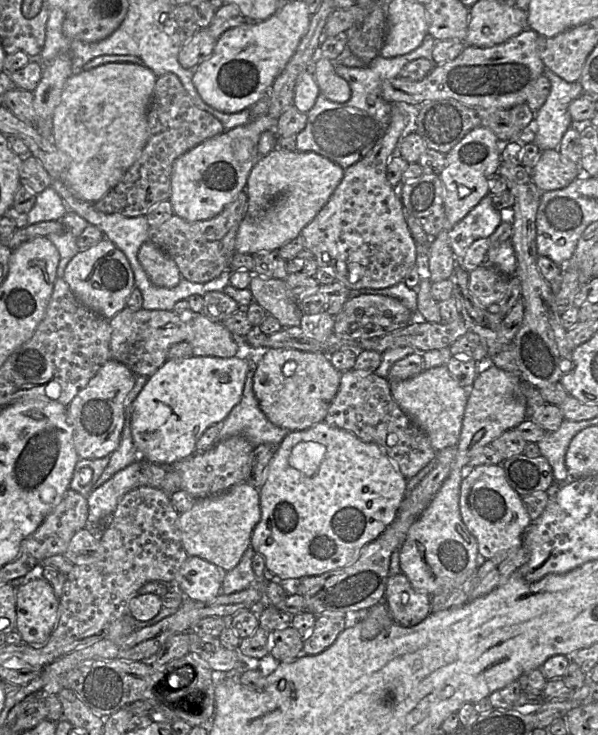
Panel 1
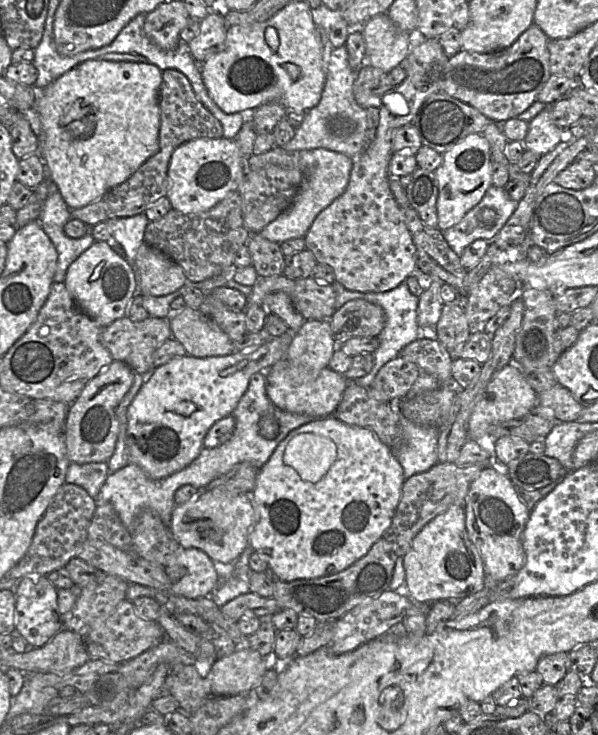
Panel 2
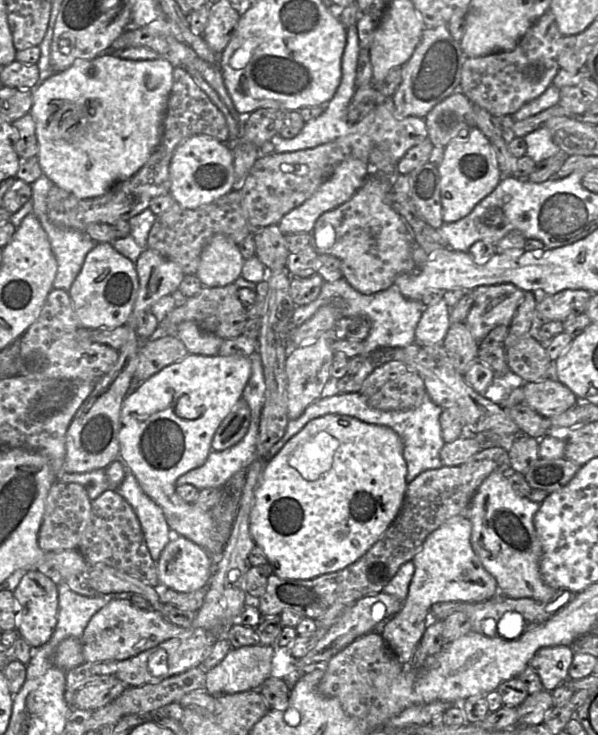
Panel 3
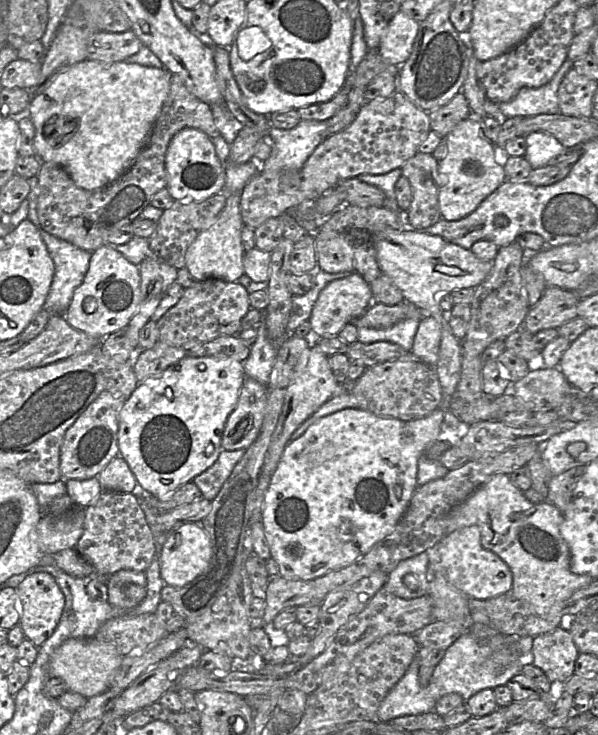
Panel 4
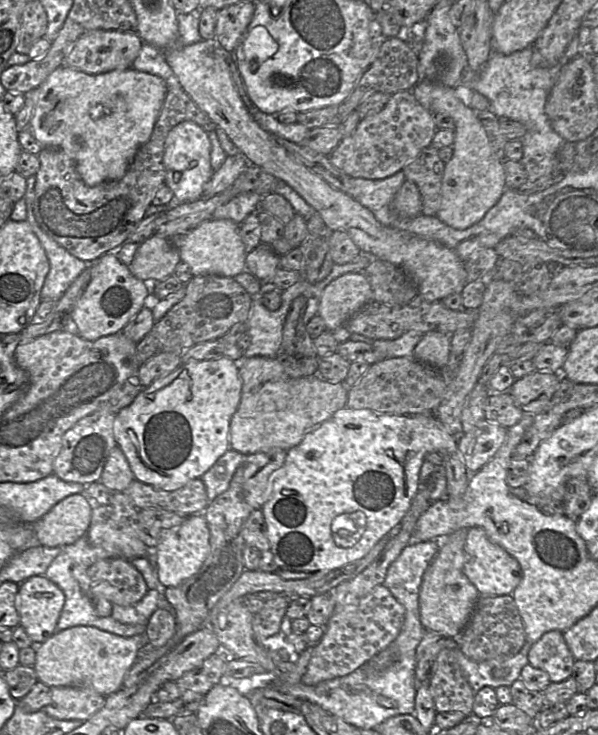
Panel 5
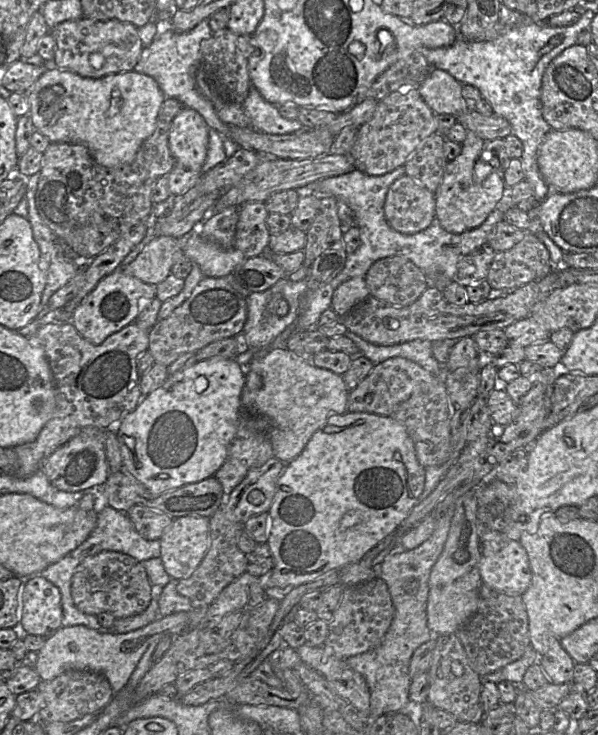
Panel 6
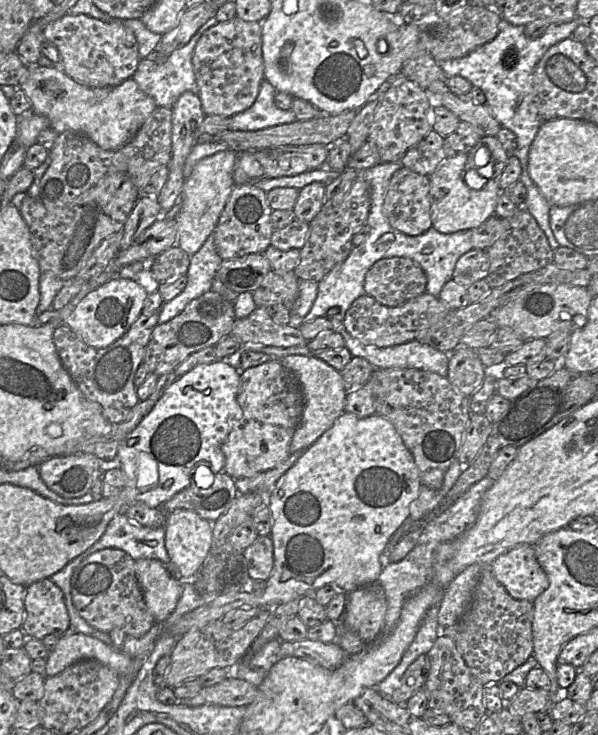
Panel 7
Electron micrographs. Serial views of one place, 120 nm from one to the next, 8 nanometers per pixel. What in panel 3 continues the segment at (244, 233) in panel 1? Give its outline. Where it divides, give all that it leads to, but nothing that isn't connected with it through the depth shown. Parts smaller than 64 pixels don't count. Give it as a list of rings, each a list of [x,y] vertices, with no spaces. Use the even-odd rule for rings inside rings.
[[[347,159],[337,165],[331,177],[300,206],[294,208],[277,224],[284,235],[294,233],[310,233],[317,219],[325,212],[337,208],[347,202],[363,185],[368,177],[368,165],[359,159]]]

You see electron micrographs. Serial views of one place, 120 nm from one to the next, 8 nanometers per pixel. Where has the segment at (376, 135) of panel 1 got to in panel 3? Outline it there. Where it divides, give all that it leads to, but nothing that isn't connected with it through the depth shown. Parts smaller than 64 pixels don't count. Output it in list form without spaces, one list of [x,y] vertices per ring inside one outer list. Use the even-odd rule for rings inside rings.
[[[352,25],[347,29],[347,41],[342,56],[342,76],[340,84],[332,97],[332,99],[326,104],[325,111],[312,120],[305,122],[301,131],[291,139],[284,139],[276,134],[271,141],[274,144],[275,153],[287,153],[295,152],[304,149],[315,148],[319,145],[329,143],[338,137],[345,136],[349,133],[351,124],[347,120],[347,110],[349,102],[355,93],[356,89],[356,68],[358,62],[358,56],[360,52],[359,39],[357,35],[357,29],[355,25]]]

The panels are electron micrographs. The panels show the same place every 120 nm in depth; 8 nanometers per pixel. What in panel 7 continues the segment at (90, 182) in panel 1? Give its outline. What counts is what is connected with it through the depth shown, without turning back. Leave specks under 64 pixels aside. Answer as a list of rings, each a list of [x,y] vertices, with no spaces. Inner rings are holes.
[[[29,66],[26,77],[17,88],[22,89],[31,102],[31,112],[46,117],[49,120],[49,129],[56,133],[74,131],[84,134],[104,150],[117,150],[132,141],[157,107],[154,100],[140,89],[133,78],[128,78],[114,87],[90,88],[72,79],[59,66]]]

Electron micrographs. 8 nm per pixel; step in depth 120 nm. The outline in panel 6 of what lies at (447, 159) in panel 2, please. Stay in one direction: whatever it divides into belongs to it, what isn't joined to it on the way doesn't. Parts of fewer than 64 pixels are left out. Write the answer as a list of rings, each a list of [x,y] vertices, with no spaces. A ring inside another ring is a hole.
[[[431,68],[417,88],[435,114],[450,114],[458,121],[462,113],[473,109],[472,102],[462,95],[462,84],[446,71]],[[467,130],[461,154],[446,165],[438,190],[435,193],[435,220],[448,232],[460,234],[478,228],[509,192],[502,175],[483,160],[485,141],[473,131]]]

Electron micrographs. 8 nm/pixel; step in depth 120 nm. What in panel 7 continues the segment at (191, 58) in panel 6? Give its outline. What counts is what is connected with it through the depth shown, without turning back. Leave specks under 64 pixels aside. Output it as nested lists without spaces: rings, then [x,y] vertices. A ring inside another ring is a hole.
[[[215,16],[209,18],[187,44],[174,50],[164,60],[158,61],[151,55],[139,61],[132,78],[137,82],[140,89],[154,100],[157,107],[172,108],[179,96],[186,91],[190,91],[199,96],[199,88],[192,64],[193,51],[202,34],[217,23],[218,20]]]

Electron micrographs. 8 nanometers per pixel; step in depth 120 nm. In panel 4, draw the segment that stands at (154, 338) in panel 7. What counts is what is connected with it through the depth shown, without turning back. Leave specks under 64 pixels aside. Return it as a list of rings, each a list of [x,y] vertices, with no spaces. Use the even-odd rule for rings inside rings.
[[[214,278],[196,281],[193,286],[184,289],[184,294],[179,302],[171,307],[156,323],[159,331],[159,341],[169,346],[183,349],[188,353],[188,351],[192,351],[217,337],[238,335],[241,328],[241,320],[250,308],[249,293],[239,283],[226,282]]]

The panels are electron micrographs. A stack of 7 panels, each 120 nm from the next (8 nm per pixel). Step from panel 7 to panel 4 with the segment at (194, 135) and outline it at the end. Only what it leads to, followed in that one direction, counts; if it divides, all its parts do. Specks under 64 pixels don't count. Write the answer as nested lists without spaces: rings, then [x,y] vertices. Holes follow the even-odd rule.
[[[184,128],[171,139],[166,156],[167,189],[174,201],[201,202],[223,191],[226,170],[219,160],[212,139],[195,128]]]

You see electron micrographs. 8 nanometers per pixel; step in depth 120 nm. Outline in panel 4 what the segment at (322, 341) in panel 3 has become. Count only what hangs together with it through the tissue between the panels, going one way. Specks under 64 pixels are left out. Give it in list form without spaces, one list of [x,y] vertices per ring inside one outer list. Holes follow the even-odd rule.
[[[317,343],[311,345],[309,349],[302,353],[298,365],[296,366],[295,376],[286,389],[281,414],[271,436],[261,469],[262,474],[274,473],[295,430],[298,429],[321,405],[339,391],[340,384],[336,382],[333,376],[328,358],[329,357],[321,351]]]

